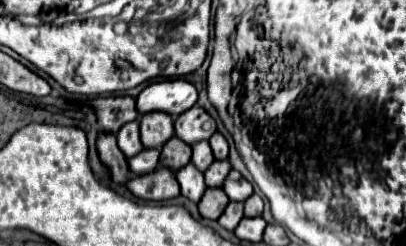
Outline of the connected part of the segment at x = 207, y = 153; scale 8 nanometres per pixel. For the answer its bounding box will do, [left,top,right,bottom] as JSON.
[192,141,214,171]

